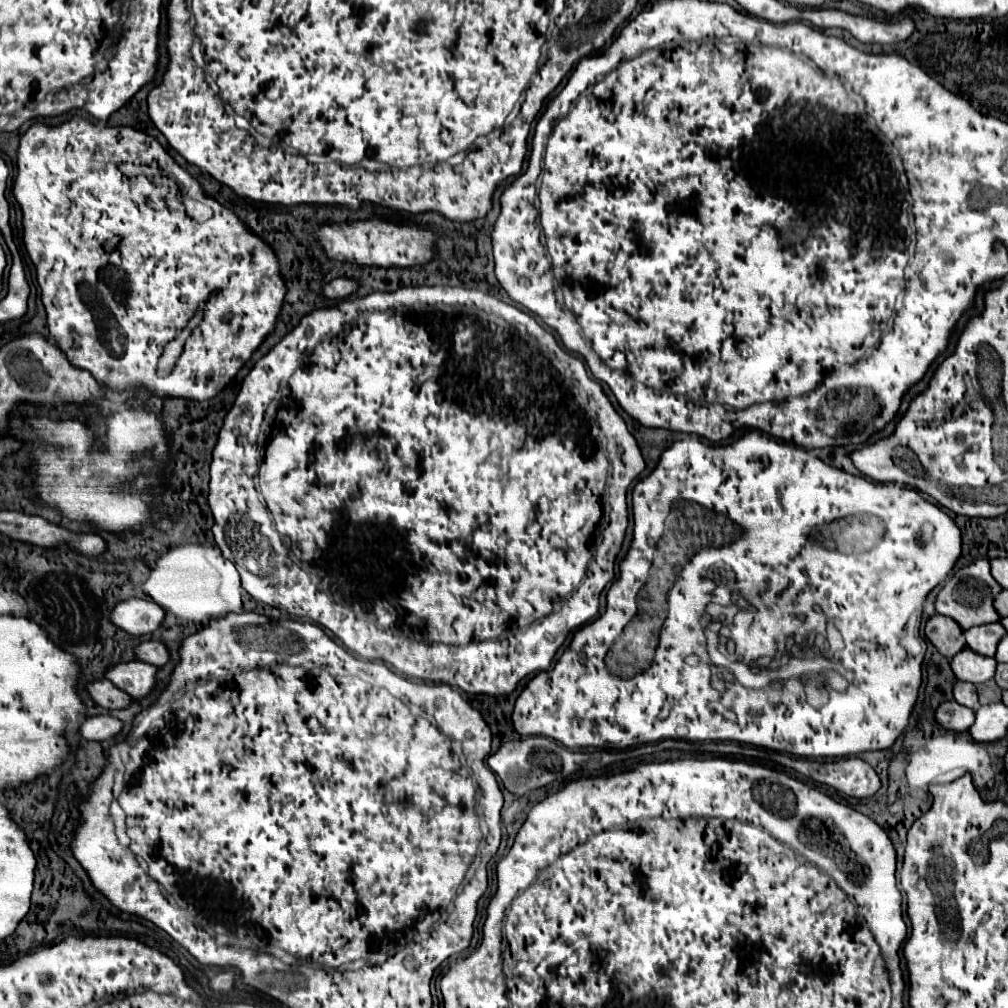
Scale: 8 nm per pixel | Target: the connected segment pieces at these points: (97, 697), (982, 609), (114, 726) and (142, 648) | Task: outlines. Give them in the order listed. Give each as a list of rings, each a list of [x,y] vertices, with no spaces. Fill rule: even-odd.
[[[109,680],[91,682],[87,686],[87,690],[93,696],[93,700],[101,708],[107,708],[107,710],[123,710],[123,708],[133,704],[133,698],[129,694],[125,694],[123,690],[119,690],[117,686],[113,686]]]
[[[977,560],[967,568],[959,568],[955,570],[949,580],[945,582],[943,590],[939,592],[937,600],[935,600],[935,608],[939,614],[949,616],[953,620],[959,622],[959,626],[963,630],[973,628],[973,626],[981,626],[981,624],[991,624],[991,622],[999,622],[1001,616],[997,616],[997,610],[993,610],[993,598],[1001,592],[1001,584],[997,580],[993,580],[991,576],[991,566],[989,560]]]
[[[99,714],[83,722],[81,736],[95,742],[107,742],[113,740],[117,734],[121,734],[123,722],[119,718],[113,718],[109,714]]]
[[[141,642],[137,648],[137,658],[155,666],[165,666],[171,660],[171,654],[163,642]]]

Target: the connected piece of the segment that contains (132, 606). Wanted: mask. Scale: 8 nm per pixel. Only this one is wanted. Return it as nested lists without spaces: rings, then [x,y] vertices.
[[[129,598],[125,602],[119,602],[111,612],[111,622],[133,636],[155,632],[163,624],[163,620],[165,610],[141,598]]]

